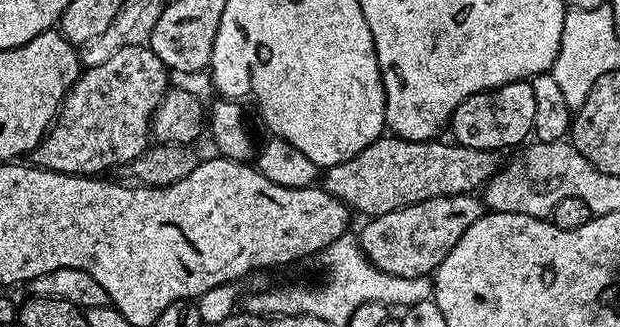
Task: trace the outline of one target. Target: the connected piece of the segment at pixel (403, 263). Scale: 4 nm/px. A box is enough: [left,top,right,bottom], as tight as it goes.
[358,194,485,278]

